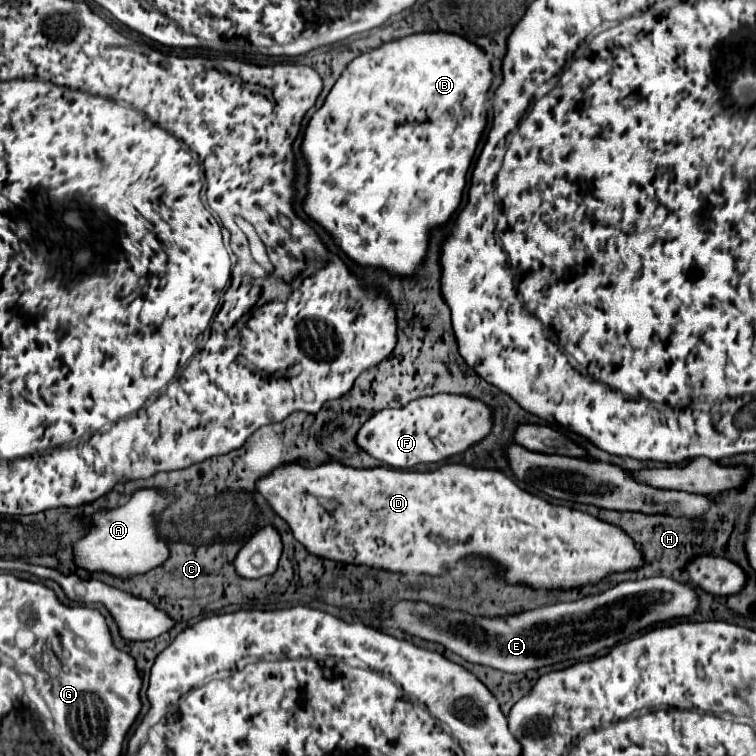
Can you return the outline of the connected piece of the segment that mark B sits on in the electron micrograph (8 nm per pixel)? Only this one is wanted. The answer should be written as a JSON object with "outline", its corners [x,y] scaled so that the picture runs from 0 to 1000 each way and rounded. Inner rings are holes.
{"outline":[[[593,41],[545,44],[545,46],[513,54],[497,65],[489,65],[489,67],[474,73],[468,81],[463,81],[463,86],[458,86],[458,91],[447,102],[447,110],[442,110],[442,115],[437,118],[429,139],[407,160],[407,168],[405,168],[405,176],[399,184],[399,194],[397,194],[402,210],[405,210],[405,218],[407,218],[407,229],[410,229],[407,253],[405,253],[405,261],[399,269],[402,282],[413,292],[426,298],[437,308],[442,321],[468,348],[481,351],[481,353],[508,356],[516,366],[542,366],[542,361],[548,361],[548,356],[553,356],[553,351],[558,351],[558,345],[563,343],[563,329],[569,321],[571,303],[590,298],[611,266],[616,229],[622,224],[627,200],[630,200],[638,173],[643,168],[643,155],[646,155],[643,152],[646,149],[643,131],[646,131],[648,115],[651,115],[651,107],[653,107],[653,99],[651,99],[651,86],[648,86],[648,78],[643,75],[643,67],[635,60],[622,57],[611,46],[593,44]]]}

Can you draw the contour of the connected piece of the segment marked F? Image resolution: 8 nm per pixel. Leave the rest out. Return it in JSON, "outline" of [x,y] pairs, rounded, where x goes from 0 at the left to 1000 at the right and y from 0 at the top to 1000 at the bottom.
{"outline":[[[579,520],[556,525],[529,541],[508,541],[489,552],[474,570],[471,586],[495,607],[524,618],[542,620],[553,612],[579,612],[611,602],[619,591],[638,583],[653,562],[653,541],[635,528],[616,522]]]}

